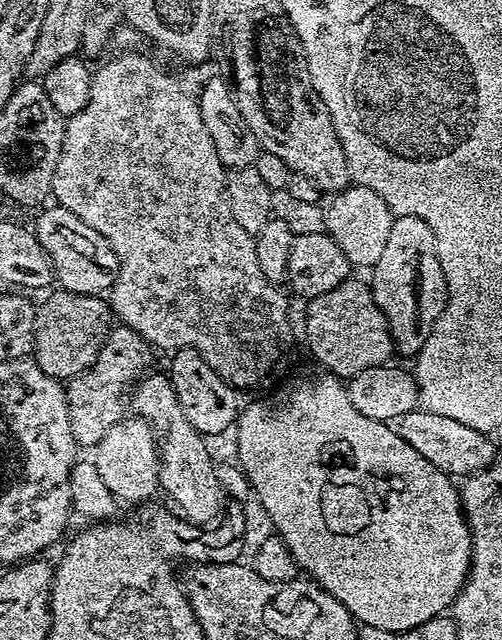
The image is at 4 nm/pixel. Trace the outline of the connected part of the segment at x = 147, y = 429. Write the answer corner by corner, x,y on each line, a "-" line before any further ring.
126,416
122,418
119,424
115,424
96,443
97,458
95,457
95,465
99,476
103,476
103,484
107,484
107,488
112,492
113,497
125,502
141,502
144,498
149,498
153,493
159,490
160,468
159,461
159,442
155,437
153,427
140,416

